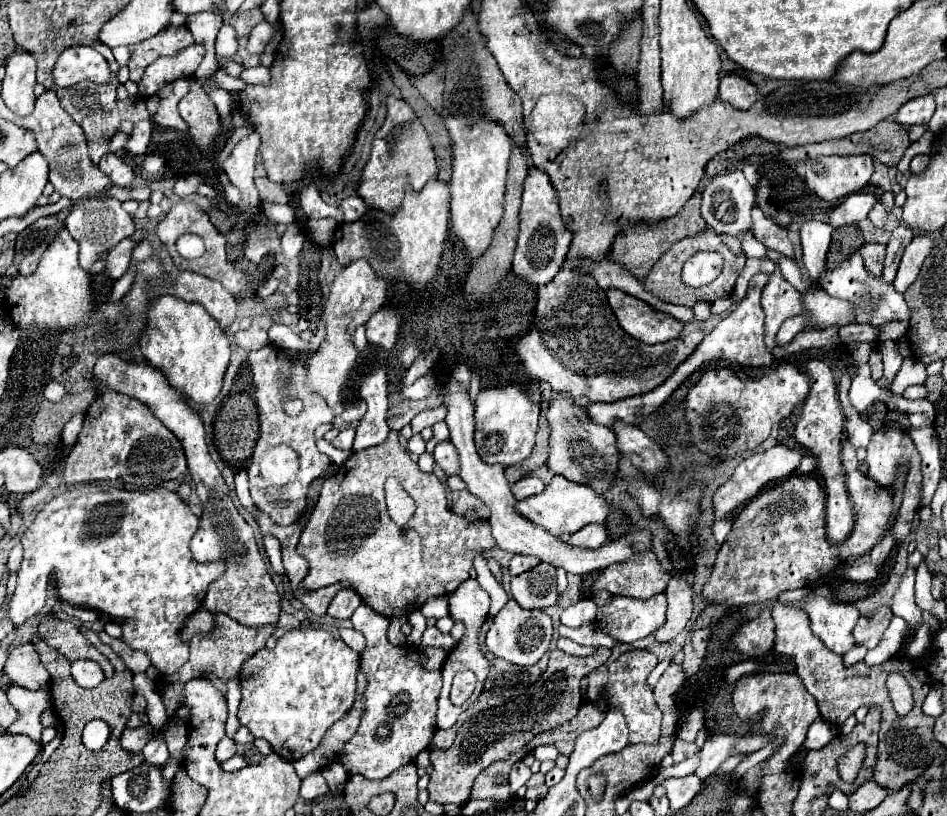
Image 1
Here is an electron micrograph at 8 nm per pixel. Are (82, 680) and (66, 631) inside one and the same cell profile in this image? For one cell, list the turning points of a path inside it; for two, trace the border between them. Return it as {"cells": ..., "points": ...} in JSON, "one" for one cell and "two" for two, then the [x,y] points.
{"cells":"two","points":[[71,661],[88,659],[94,660],[94,662],[98,662],[98,664],[100,664],[100,666],[102,667],[102,670],[104,671],[105,679]]}

